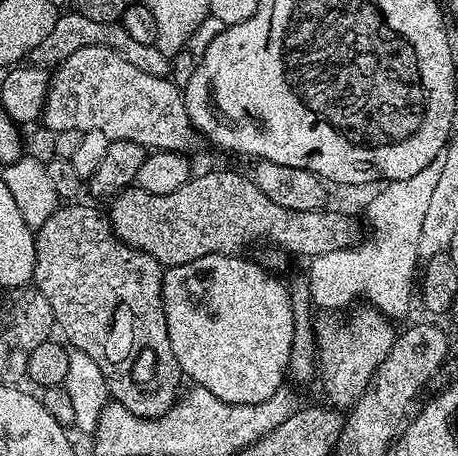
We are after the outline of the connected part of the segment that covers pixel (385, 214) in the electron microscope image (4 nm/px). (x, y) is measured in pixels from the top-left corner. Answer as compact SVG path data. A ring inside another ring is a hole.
M442 159L431 160L421 174L384 183L380 187L383 189L367 204L371 237L360 239L352 248L333 250L333 254L321 254L310 261L307 280L311 283L311 300L317 307L350 309L354 300L363 300L359 302L366 302L395 322L410 310L417 292L421 226L440 179L442 164Z

